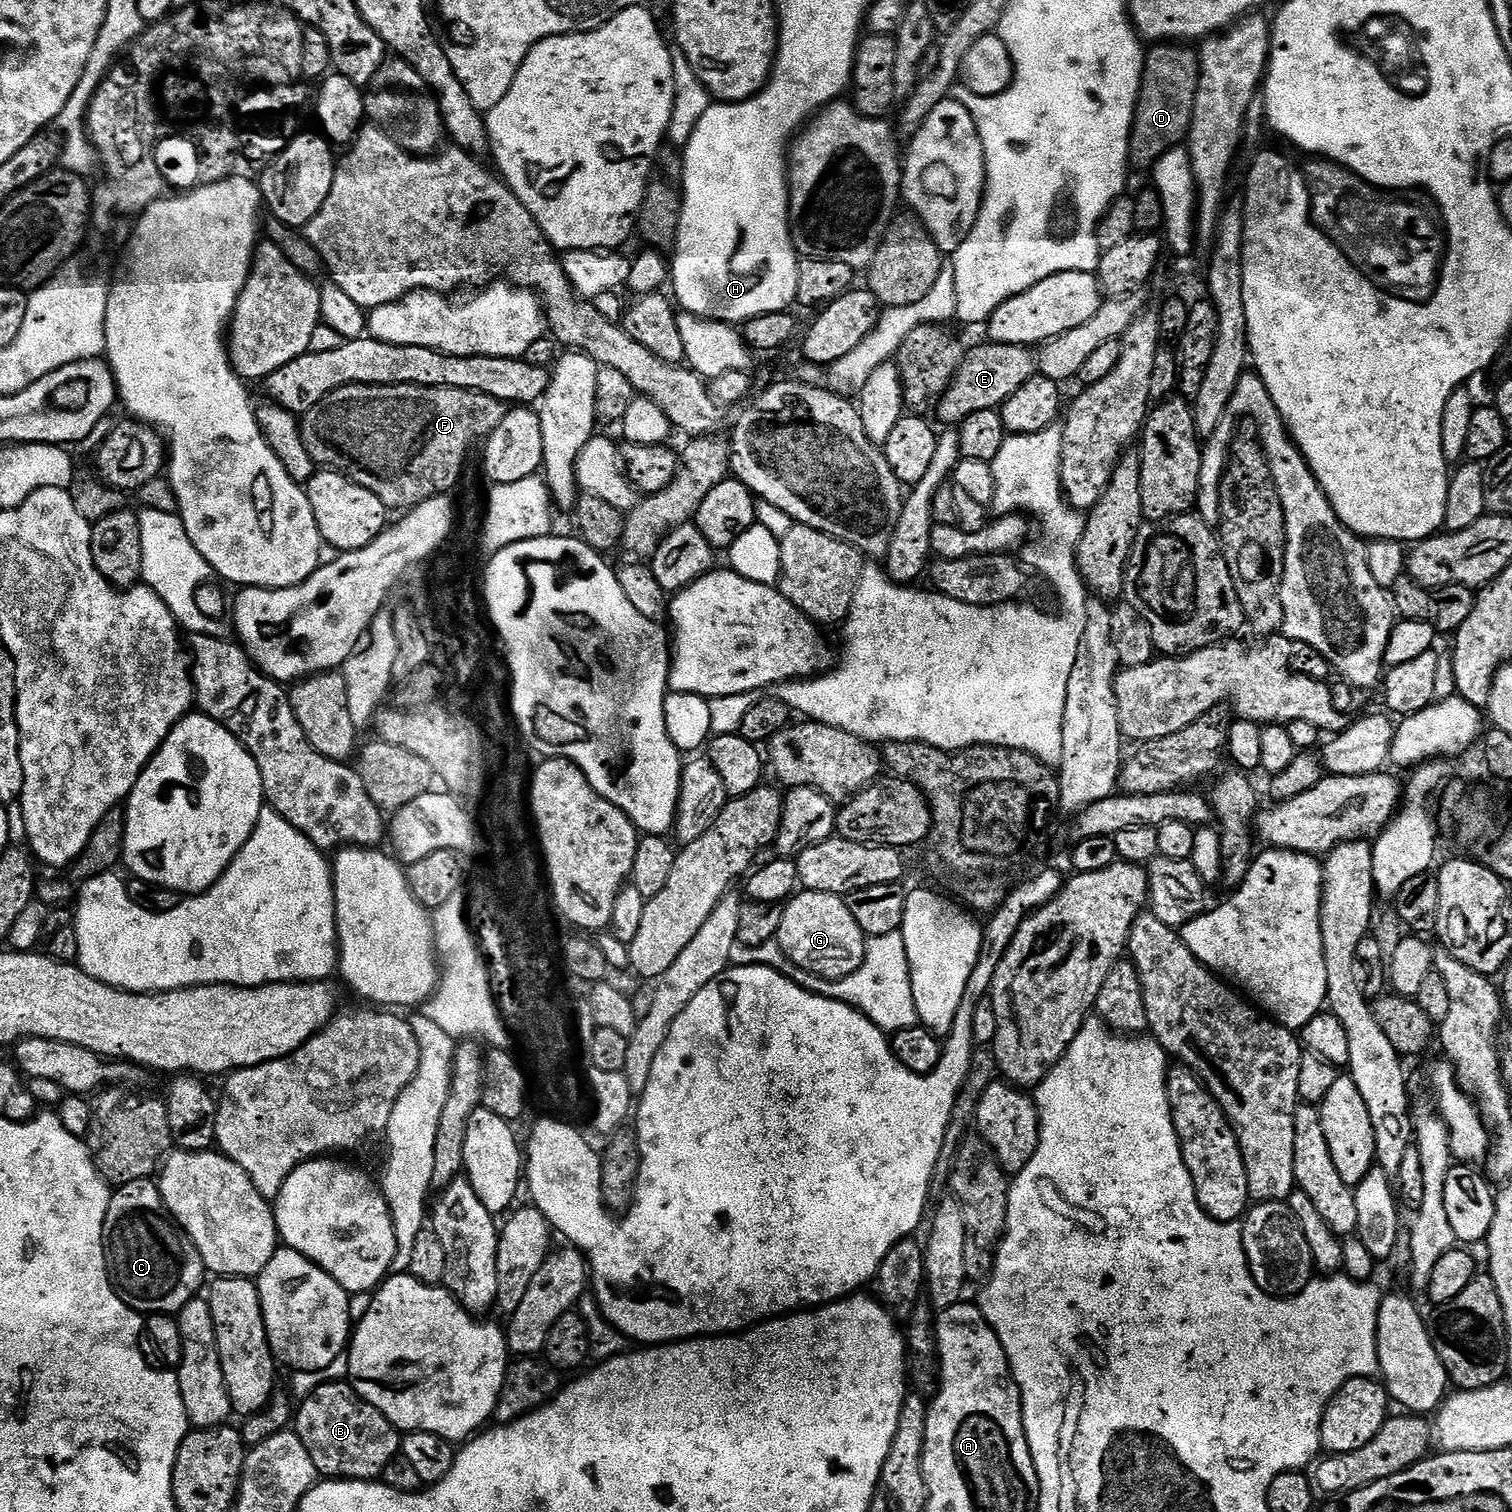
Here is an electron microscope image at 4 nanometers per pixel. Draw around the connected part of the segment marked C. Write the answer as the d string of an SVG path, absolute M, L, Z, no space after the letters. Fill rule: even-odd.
M152 1178L126 1182L113 1191L104 1223L104 1257L112 1289L116 1291L118 1298L122 1298L122 1302L126 1302L126 1306L141 1314L179 1314L186 1302L197 1299L205 1287L206 1269L202 1262L202 1254L198 1254L192 1239L172 1219L160 1193L160 1185Z

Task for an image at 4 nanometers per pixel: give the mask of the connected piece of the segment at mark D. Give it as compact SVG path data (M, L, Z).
M1162 42L1147 51L1132 124L1131 146L1128 148L1129 165L1135 171L1153 169L1164 153L1185 141L1192 127L1193 106L1199 84L1200 57L1193 47L1178 42Z

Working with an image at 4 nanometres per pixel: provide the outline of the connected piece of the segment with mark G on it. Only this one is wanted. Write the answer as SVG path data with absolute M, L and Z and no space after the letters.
M800 890L783 905L782 926L778 926L775 941L780 949L802 970L827 980L841 980L866 958L869 937L858 926L850 906L843 896Z

